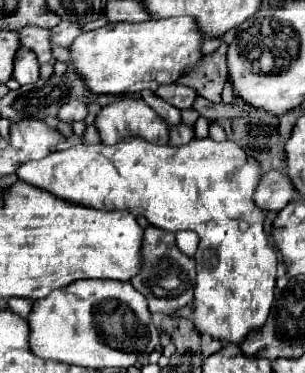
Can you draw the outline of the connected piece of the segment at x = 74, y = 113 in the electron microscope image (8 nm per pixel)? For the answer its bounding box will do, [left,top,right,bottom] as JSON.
[59,99,87,121]

